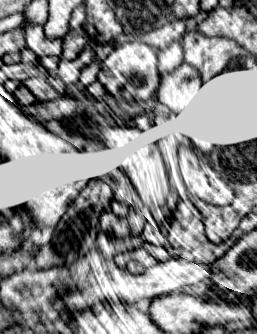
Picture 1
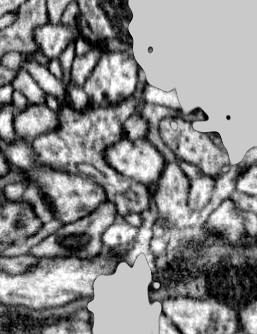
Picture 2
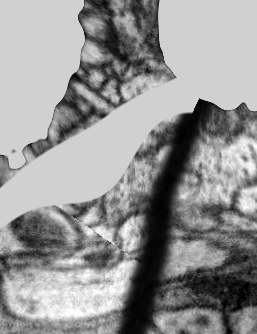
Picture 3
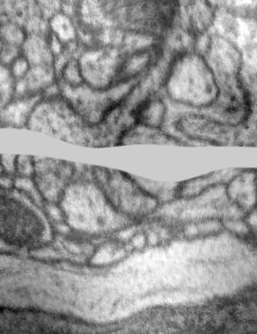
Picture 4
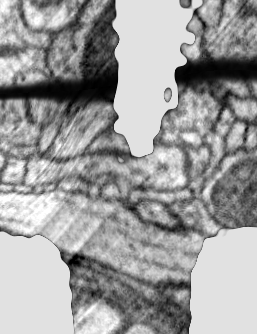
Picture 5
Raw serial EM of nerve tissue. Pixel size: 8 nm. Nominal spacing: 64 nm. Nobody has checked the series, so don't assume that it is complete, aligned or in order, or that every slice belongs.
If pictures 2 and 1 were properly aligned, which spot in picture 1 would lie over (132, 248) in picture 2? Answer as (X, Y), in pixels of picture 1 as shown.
(120, 246)

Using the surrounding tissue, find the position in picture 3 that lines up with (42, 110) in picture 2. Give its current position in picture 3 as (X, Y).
(68, 105)

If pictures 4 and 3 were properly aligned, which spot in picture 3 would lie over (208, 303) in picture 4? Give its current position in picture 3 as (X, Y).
(193, 281)

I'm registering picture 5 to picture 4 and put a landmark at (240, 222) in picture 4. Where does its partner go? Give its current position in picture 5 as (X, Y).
(8, 188)

